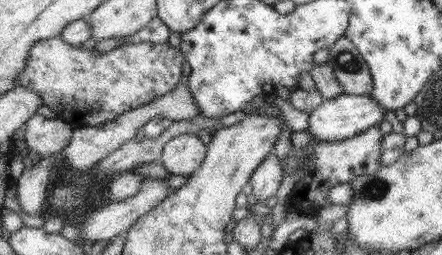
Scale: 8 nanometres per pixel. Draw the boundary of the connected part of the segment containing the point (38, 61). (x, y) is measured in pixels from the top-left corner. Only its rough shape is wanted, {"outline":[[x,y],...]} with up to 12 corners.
{"outline":[[36,42],[16,88],[98,126],[179,87],[166,43]]}

